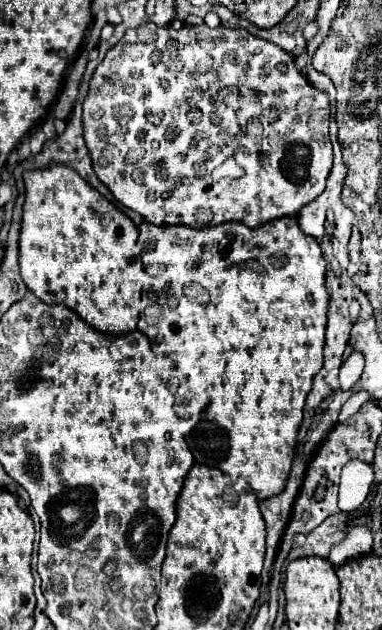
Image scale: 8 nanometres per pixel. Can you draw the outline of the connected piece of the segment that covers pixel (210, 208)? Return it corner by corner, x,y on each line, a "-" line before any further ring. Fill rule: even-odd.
143,24
135,30
129,30
123,40
111,48
103,62
95,68
95,74
89,84
89,94
83,102
83,134
85,134
85,144
91,154
93,170
97,178
111,190
111,194
127,208
139,212
147,222
153,222
155,226
193,226
193,228
207,228
207,226
217,226
223,222
243,222
249,228
263,226
265,222
293,216
297,214
305,204
313,202
327,184
327,176
333,166
333,150
331,150
331,140
327,138
329,134
329,102
327,94
319,92
313,88
307,78
295,68
293,56
285,54
277,44
265,42
247,30
231,30
225,26
219,28
207,28
203,26
183,26
181,30
175,30
173,26
153,26
153,24
-
259,156
265,156
261,160
-
225,158
235,158
239,166
245,168
245,176
235,178
235,180
219,180
213,182
211,172
217,168

